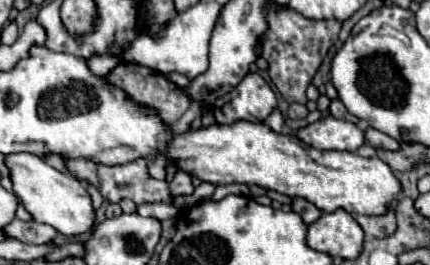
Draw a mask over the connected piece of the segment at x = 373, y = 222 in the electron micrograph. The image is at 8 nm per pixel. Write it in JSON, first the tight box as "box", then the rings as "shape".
{"box":[354,206,396,238],"shape":[[[390,206],[388,212],[382,214],[382,216],[360,216],[360,214],[356,214],[354,218],[356,218],[356,222],[360,224],[360,228],[362,228],[366,234],[376,236],[376,238],[390,236],[390,234],[396,230],[394,206]]]}

